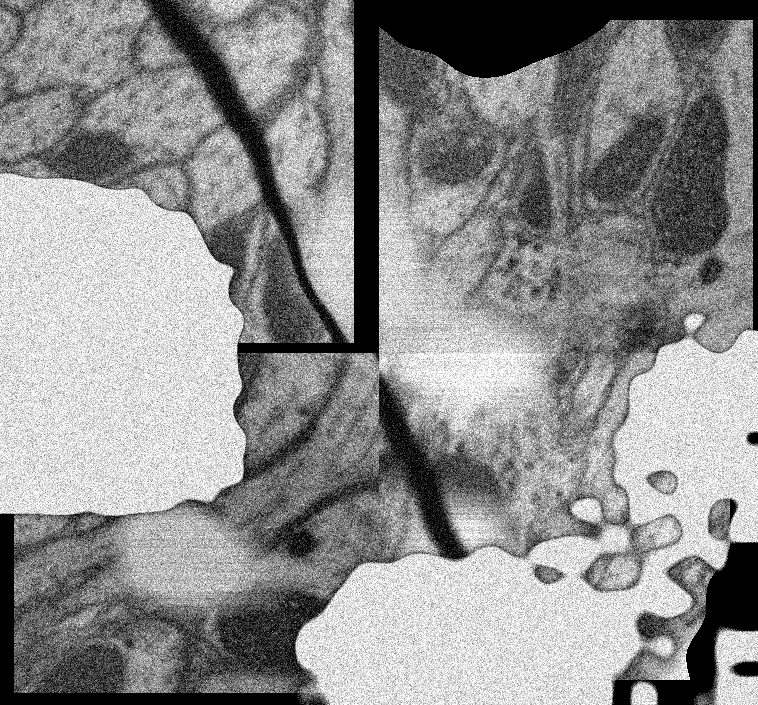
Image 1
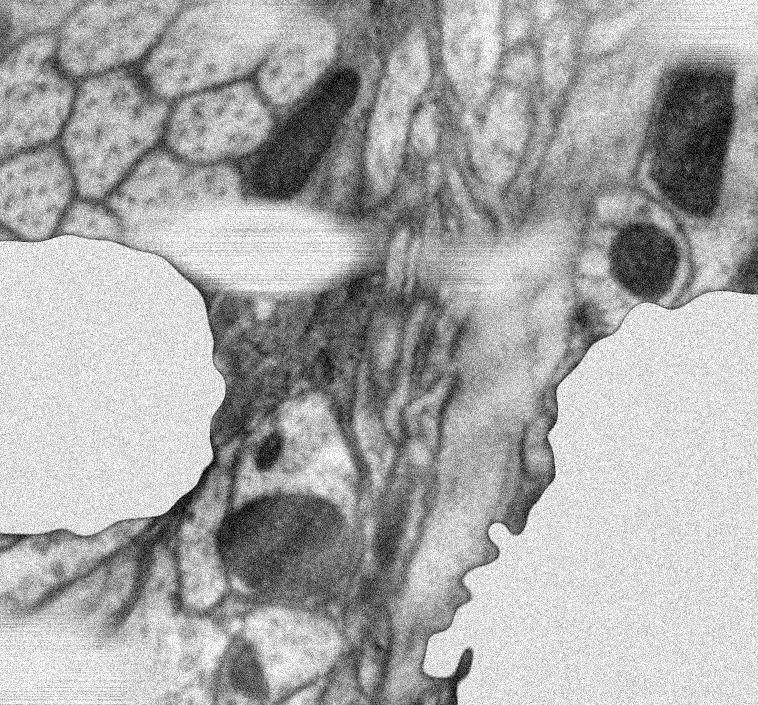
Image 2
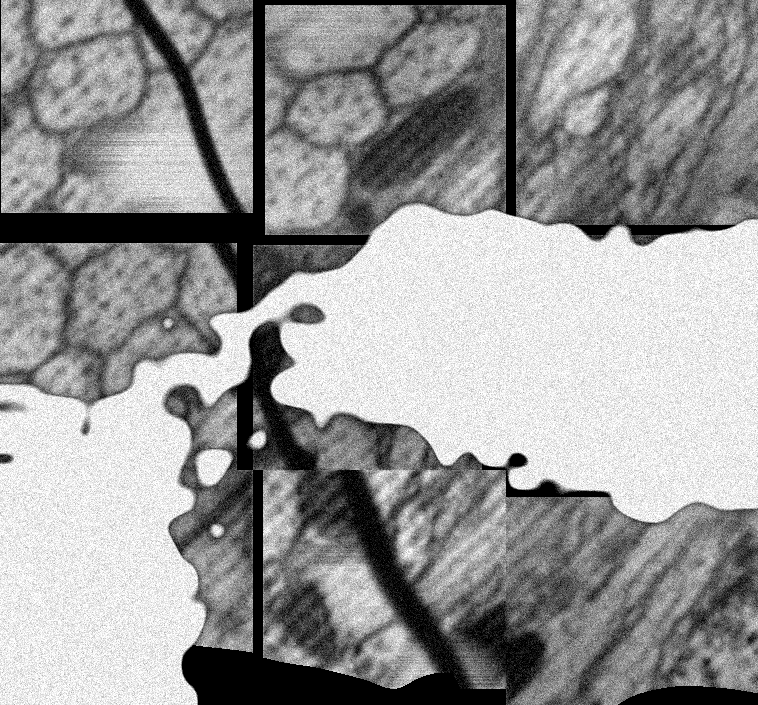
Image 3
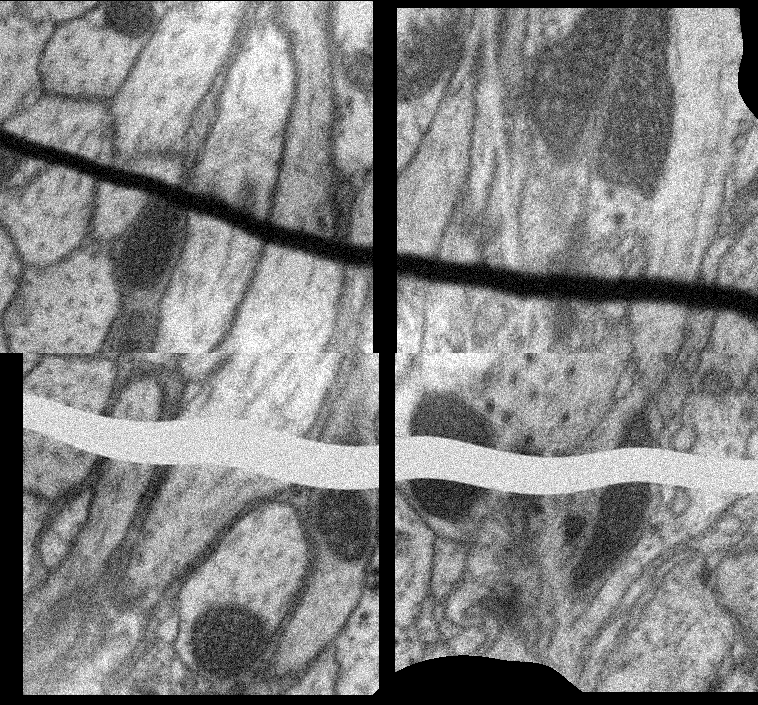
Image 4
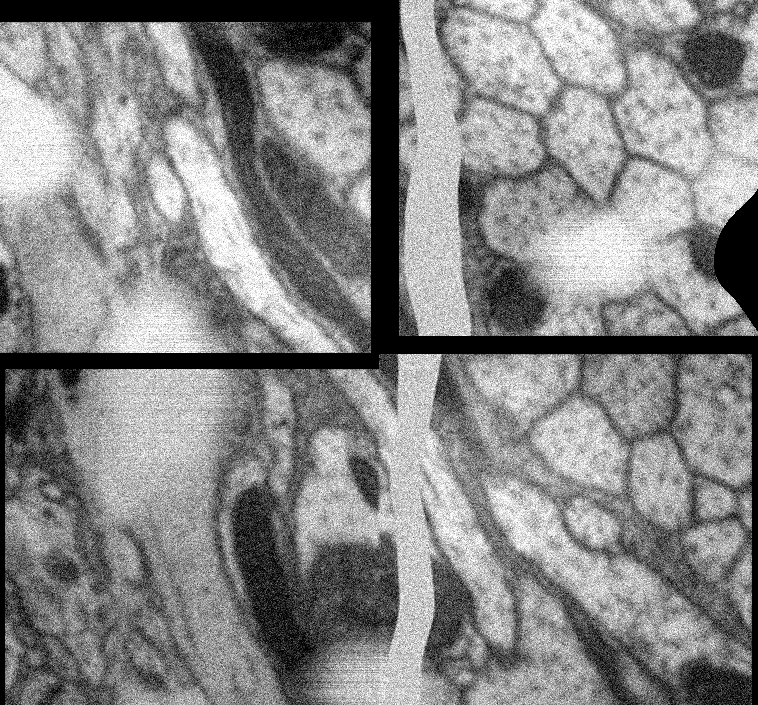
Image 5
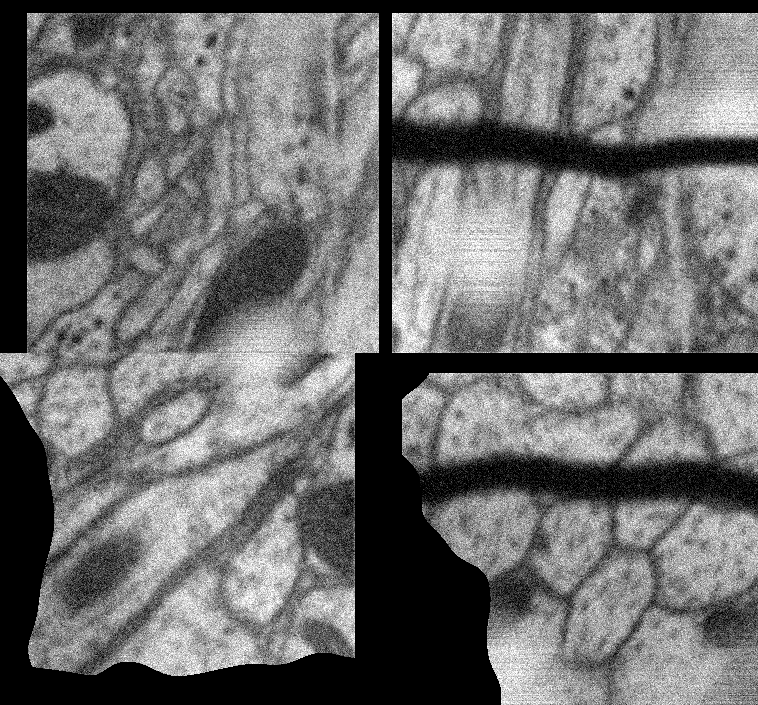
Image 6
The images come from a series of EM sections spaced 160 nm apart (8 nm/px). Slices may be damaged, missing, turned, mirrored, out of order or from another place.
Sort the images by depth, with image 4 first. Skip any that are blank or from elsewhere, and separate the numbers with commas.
4, 1, 6, 3, 2, 5

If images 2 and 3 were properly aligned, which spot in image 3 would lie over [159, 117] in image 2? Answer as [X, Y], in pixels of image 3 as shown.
[306, 88]

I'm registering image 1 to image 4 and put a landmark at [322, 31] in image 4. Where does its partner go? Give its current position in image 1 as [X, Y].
[389, 133]

